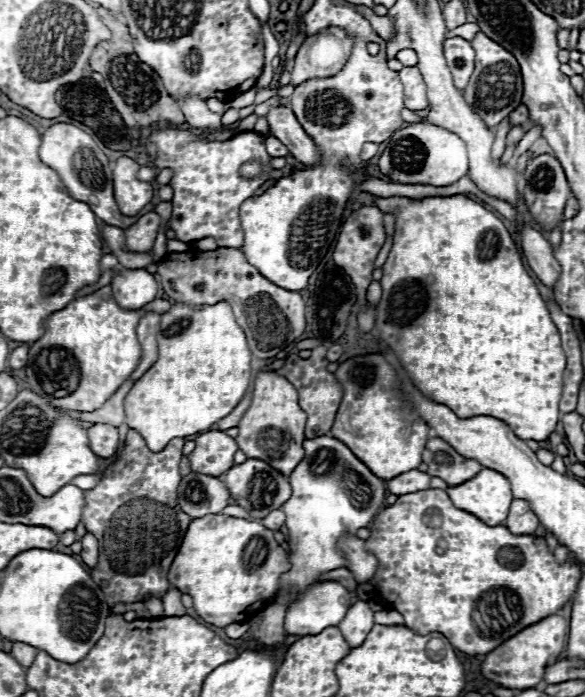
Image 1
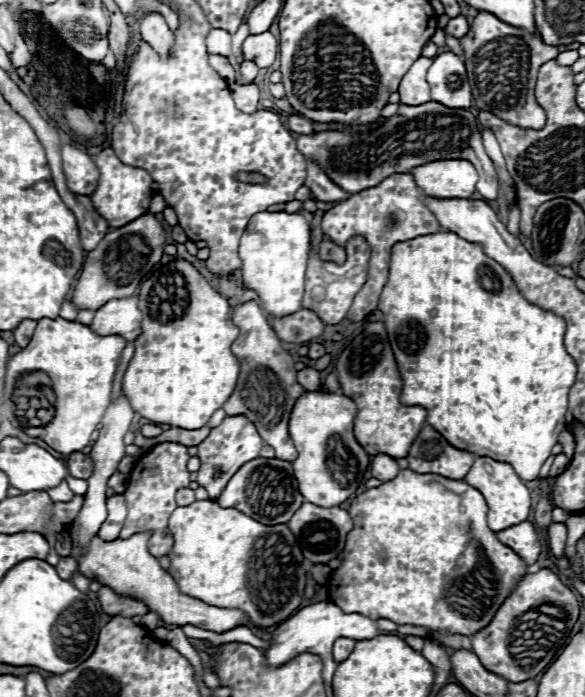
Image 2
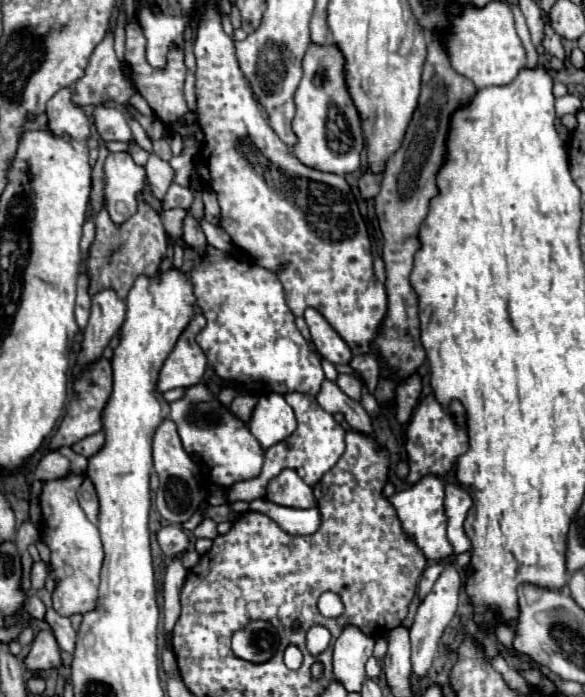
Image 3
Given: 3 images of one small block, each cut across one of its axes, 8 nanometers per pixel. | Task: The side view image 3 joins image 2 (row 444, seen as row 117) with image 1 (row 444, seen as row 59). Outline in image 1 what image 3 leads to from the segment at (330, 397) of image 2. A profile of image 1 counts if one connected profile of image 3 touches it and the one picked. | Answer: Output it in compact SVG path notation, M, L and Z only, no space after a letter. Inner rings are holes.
M322 436L306 440L304 450L304 460L290 474L292 496L282 506L288 526L290 570L282 574L280 588L274 598L248 622L248 632L252 632L252 638L266 650L278 650L284 644L288 636L284 630L284 616L300 592L312 584L322 582L322 574L336 568L348 568L348 560L342 558L338 540L346 534L356 536L358 528L368 528L386 498L384 482L374 476L368 466L354 458L354 454L336 438ZM350 470L354 472L354 480L342 480L344 472Z

